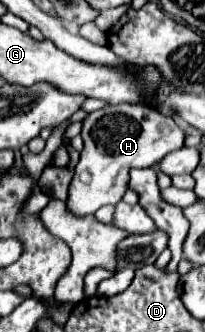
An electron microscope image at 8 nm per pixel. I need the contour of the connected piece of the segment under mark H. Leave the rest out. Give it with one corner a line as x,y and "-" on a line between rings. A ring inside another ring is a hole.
116,104
90,112
82,120
84,148
80,152
74,178
68,188
66,208
76,218
96,214
106,204
118,204
128,184
130,168
150,168
158,164
168,152
182,148
184,130
172,116
164,116
140,104

